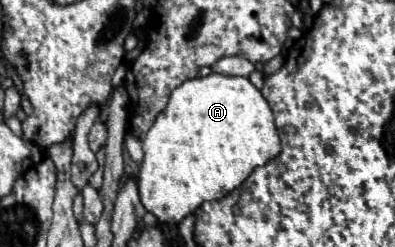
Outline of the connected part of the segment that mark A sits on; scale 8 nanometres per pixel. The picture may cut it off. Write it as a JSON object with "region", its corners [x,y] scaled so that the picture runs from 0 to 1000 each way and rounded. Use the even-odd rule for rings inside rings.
{"region":[[[527,304],[466,328],[430,385],[415,449],[400,457],[390,506],[359,571],[365,652],[354,668],[349,781],[370,854],[405,903],[451,911],[471,870],[486,870],[516,814],[547,814],[608,757],[623,717],[658,668],[673,668],[709,619],[709,555],[694,514],[694,466],[678,409],[623,312]]]}

